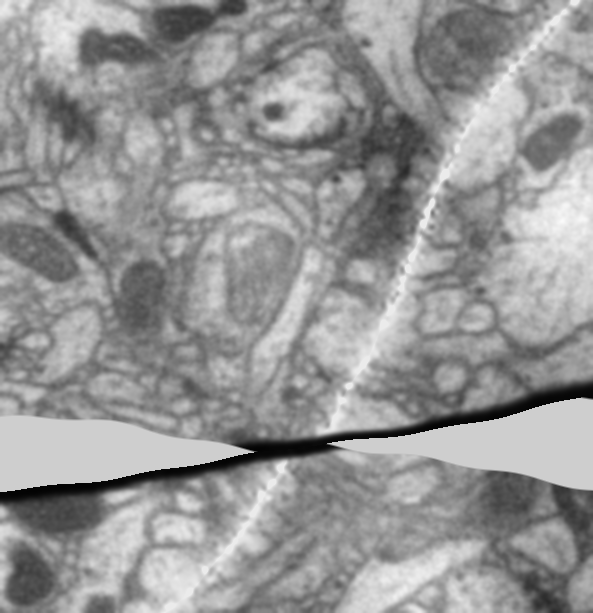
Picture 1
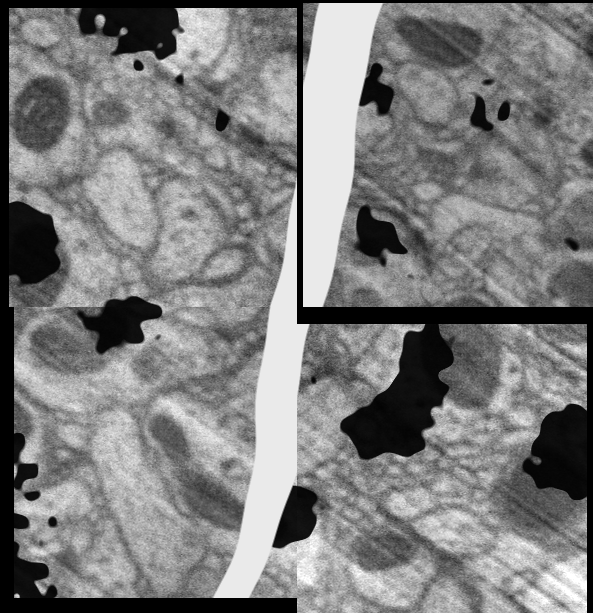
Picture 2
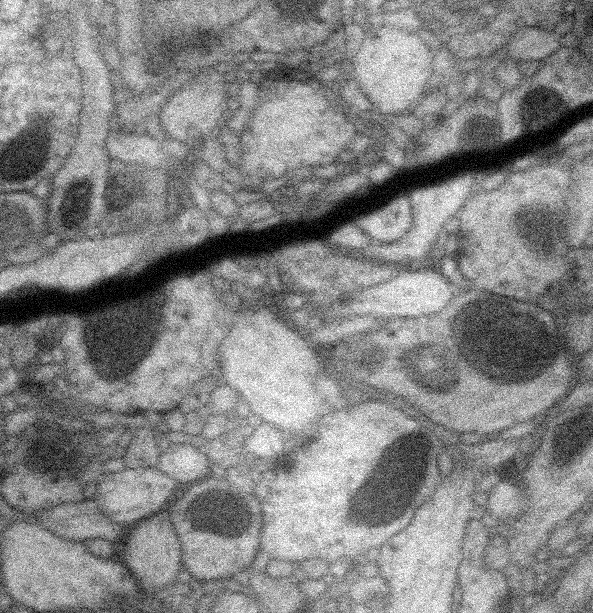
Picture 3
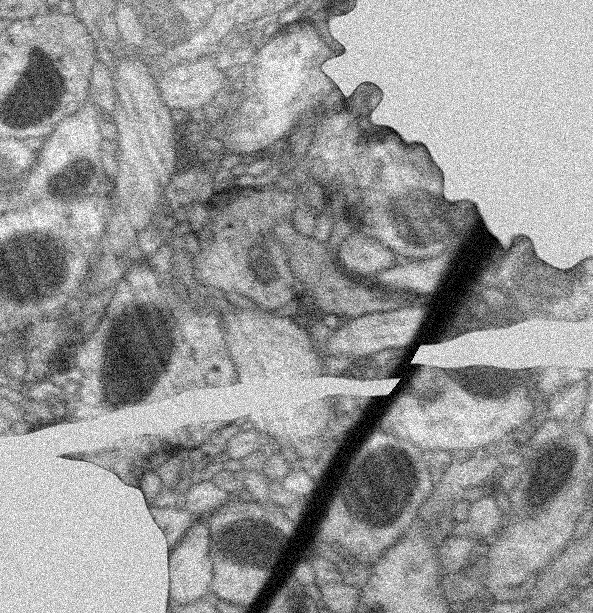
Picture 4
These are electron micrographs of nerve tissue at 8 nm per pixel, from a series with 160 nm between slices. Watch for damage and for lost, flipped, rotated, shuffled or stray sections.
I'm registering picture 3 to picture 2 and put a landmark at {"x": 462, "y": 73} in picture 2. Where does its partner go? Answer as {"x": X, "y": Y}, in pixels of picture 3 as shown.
{"x": 165, "y": 76}

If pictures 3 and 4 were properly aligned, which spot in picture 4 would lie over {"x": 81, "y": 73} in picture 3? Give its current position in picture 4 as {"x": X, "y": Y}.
{"x": 82, "y": 41}

